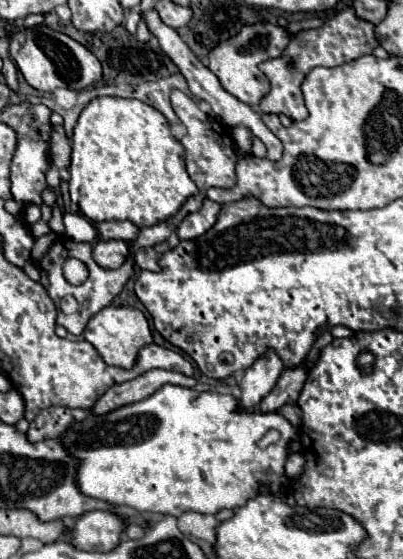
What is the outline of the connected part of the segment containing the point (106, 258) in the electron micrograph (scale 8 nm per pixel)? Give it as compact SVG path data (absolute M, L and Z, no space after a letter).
M97 240L93 258L103 268L119 268L129 256L129 246L123 240Z

